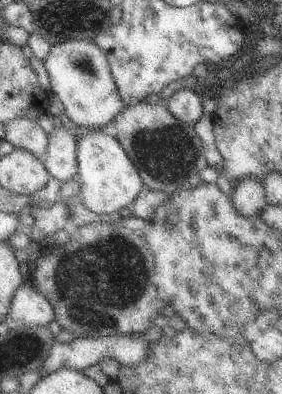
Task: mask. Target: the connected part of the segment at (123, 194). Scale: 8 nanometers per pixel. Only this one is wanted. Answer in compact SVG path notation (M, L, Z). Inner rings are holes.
M110 129L88 130L87 134L80 131L82 133L79 133L78 140L76 177L81 187L79 200L97 214L126 213L145 188L143 179Z

